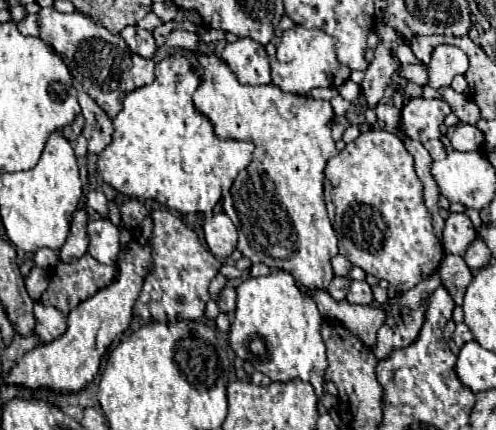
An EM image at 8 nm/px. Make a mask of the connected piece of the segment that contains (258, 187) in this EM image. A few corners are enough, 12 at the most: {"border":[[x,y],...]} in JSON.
{"border":[[195,32],[195,108],[249,140],[233,202],[253,264],[305,296],[335,278],[323,170],[331,102],[239,84]]}

